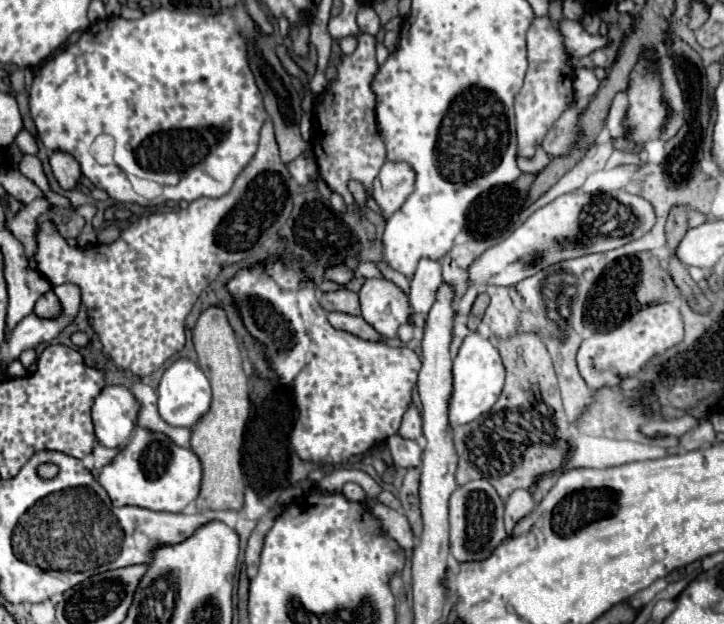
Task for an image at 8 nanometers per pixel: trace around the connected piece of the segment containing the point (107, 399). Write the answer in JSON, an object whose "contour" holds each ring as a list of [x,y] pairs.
{"contour":[[[106,386],[94,398],[92,406],[92,422],[98,442],[108,448],[124,446],[132,436],[138,412],[140,402],[134,398],[128,386]]]}

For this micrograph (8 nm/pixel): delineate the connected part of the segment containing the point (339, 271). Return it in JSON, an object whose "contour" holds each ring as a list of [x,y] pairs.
{"contour":[[[340,262],[340,264],[330,264],[328,270],[324,270],[324,278],[344,286],[346,282],[350,282],[354,278],[354,274],[352,274],[352,270],[348,270],[348,266],[344,266],[344,262]]]}

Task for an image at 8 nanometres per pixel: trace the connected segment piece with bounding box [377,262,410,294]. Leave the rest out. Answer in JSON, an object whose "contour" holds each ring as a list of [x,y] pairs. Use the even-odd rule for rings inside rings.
{"contour":[[[378,263],[377,268],[382,272],[385,278],[390,279],[397,286],[402,288],[404,292],[409,294],[410,291],[410,282],[409,280],[401,273],[391,269],[386,263]]]}

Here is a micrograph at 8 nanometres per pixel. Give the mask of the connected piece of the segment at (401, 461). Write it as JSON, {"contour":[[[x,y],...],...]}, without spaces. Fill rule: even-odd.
{"contour":[[[398,434],[386,440],[392,460],[400,468],[418,468],[422,464],[422,448],[414,440],[404,440]]]}

